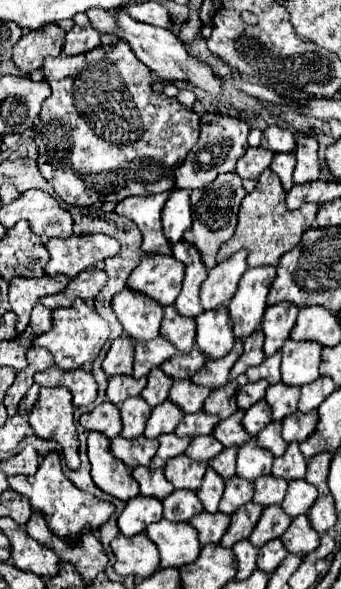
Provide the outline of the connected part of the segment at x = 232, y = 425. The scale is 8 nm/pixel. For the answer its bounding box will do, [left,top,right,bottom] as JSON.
[214,410,250,448]

